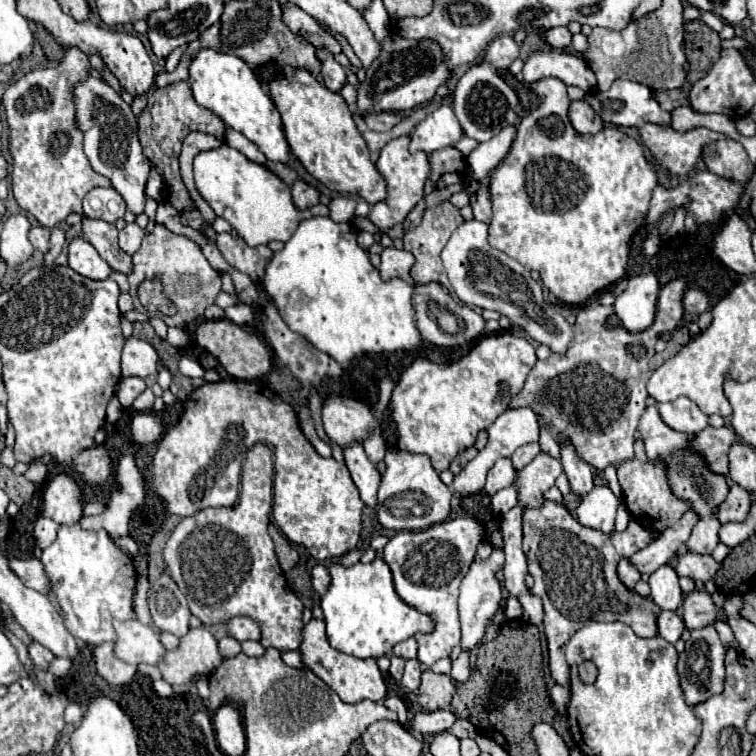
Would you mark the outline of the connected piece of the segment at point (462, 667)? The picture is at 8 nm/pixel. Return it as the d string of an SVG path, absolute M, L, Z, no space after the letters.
M462 651L460 657L452 665L450 677L458 683L464 683L468 679L468 675L470 675L470 651L468 651L468 655L464 655L464 651Z

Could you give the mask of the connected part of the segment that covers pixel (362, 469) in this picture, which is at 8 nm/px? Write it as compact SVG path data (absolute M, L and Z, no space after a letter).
M352 443L352 447L346 447L344 449L344 461L346 461L346 467L352 475L354 485L360 491L362 501L368 507L376 507L376 493L378 493L378 485L380 485L380 473L376 471L374 463L368 461L362 445Z

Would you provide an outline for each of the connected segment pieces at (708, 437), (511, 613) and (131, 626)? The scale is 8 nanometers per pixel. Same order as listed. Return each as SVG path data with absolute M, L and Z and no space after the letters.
M706 427L704 431L696 433L690 441L690 451L702 455L704 463L712 473L728 477L728 451L732 443L738 443L738 435L728 427Z
M510 595L508 605L506 605L506 617L508 619L518 619L518 617L522 617L522 613L524 613L524 609L520 607L520 601L514 595Z
M138 619L128 621L116 621L116 641L114 641L114 657L126 663L148 663L156 665L166 651L162 643L158 641L156 633L142 625Z

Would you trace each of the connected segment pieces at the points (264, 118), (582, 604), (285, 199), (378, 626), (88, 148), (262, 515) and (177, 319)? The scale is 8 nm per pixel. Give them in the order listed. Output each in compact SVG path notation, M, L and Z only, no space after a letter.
M202 49L190 63L188 83L198 105L210 109L226 125L230 125L232 129L254 141L270 161L282 161L282 163L288 161L290 147L282 131L280 113L274 107L272 99L262 91L256 75L252 73L252 69L244 59L212 49Z
M544 499L542 507L526 507L522 515L524 523L524 553L528 559L528 573L534 575L532 595L542 599L544 605L544 625L546 639L550 639L550 673L552 679L564 687L570 685L569 666L565 659L565 649L568 639L584 627L584 621L622 621L632 627L638 637L656 637L656 615L660 615L660 607L652 603L652 597L642 597L632 591L618 579L616 565L622 557L630 557L628 551L640 551L648 543L654 541L652 533L646 531L638 521L630 521L628 529L618 533L602 533L590 527L580 525L562 503Z
M226 143L218 149L196 155L194 179L200 195L208 201L214 213L224 217L250 247L266 245L270 241L288 241L300 221L316 215L328 215L328 207L322 203L310 207L308 211L300 211L292 203L290 187L278 175L272 175L272 171L264 165L246 159L240 151Z
M382 557L372 563L356 563L344 567L342 563L332 563L330 585L322 595L320 607L324 611L326 635L334 649L366 659L380 657L392 651L392 647L416 633L426 633L432 629L432 619L408 607L394 591L390 567Z
M86 77L74 85L72 101L76 107L76 123L84 133L84 153L92 165L92 169L110 179L112 187L122 195L126 201L126 209L134 215L144 211L144 189L150 175L150 163L142 153L138 141L138 125L136 115L132 113L130 105L102 79Z
M256 443L248 453L242 468L241 493L238 505L226 509L202 509L196 515L184 517L172 531L166 549L164 563L170 577L176 581L180 591L186 595L192 615L196 615L204 625L224 623L230 617L250 617L260 623L264 647L276 647L278 651L298 649L300 645L300 629L302 629L302 609L304 605L300 597L288 587L288 581L278 565L274 543L268 535L270 509L272 509L272 477L274 463L272 451L264 443Z
M160 223L154 225L152 233L144 235L142 247L132 257L132 263L134 265L132 265L132 271L128 273L128 283L130 283L130 295L134 299L134 307L138 311L144 311L144 307L138 299L138 293L136 293L138 285L144 279L158 279L162 283L166 299L174 303L176 313L172 317L166 317L158 311L148 313L148 315L150 317L160 317L170 327L184 327L184 325L192 323L194 319L202 317L204 309L214 303L214 299L220 291L220 273L210 267L210 263L206 261L206 257L200 251L200 247L194 241L190 241L188 237L182 237L182 235L176 235L176 233L168 231Z

